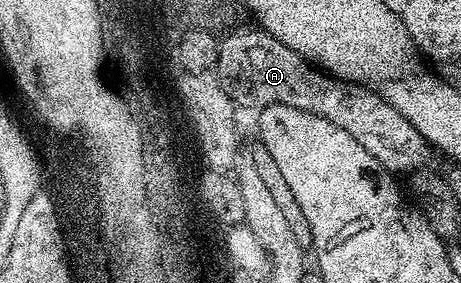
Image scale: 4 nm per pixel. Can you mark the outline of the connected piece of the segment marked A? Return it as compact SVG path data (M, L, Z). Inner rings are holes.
M259 27L240 28L223 37L218 50L218 78L222 90L232 99L233 105L259 110L281 104L318 114L342 126L350 138L365 147L387 172L411 174L423 169L428 160L430 145L424 140L390 102L378 98L361 84L351 84L337 76L330 76L314 64L303 60L290 46L282 46L278 38Z

